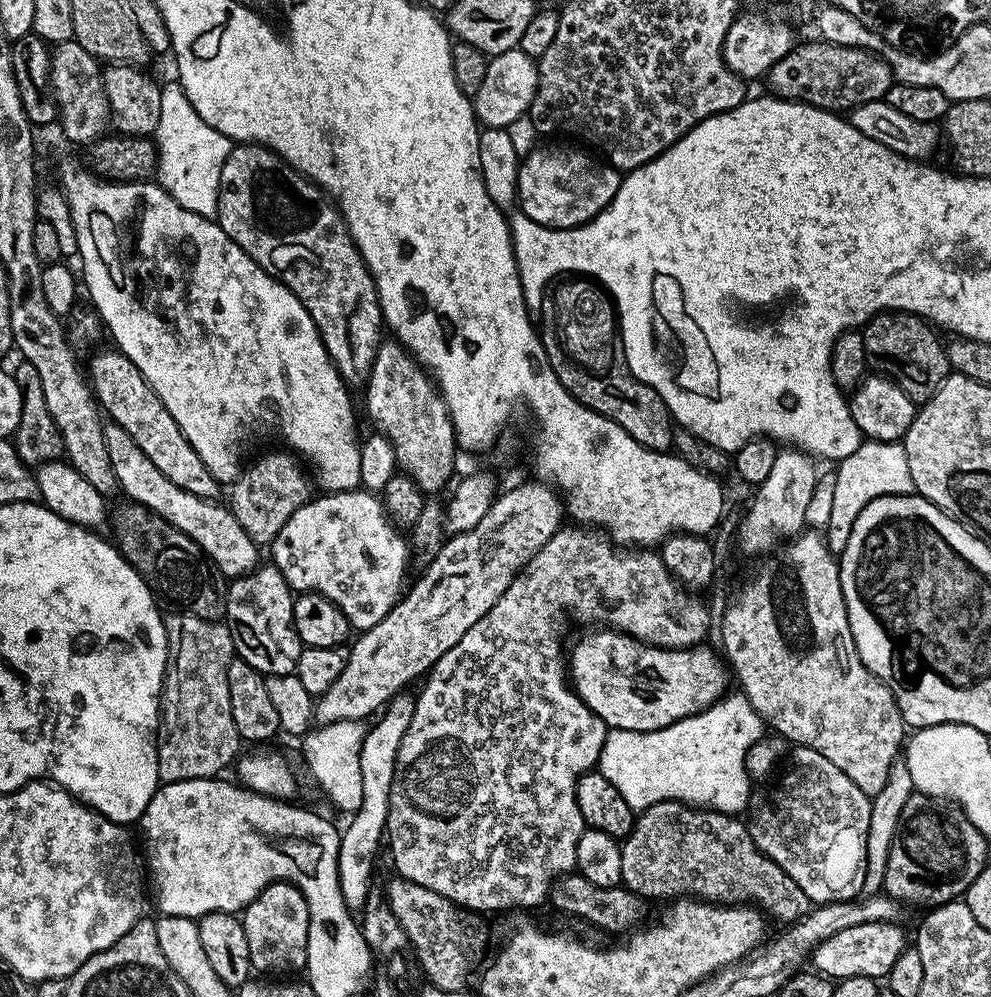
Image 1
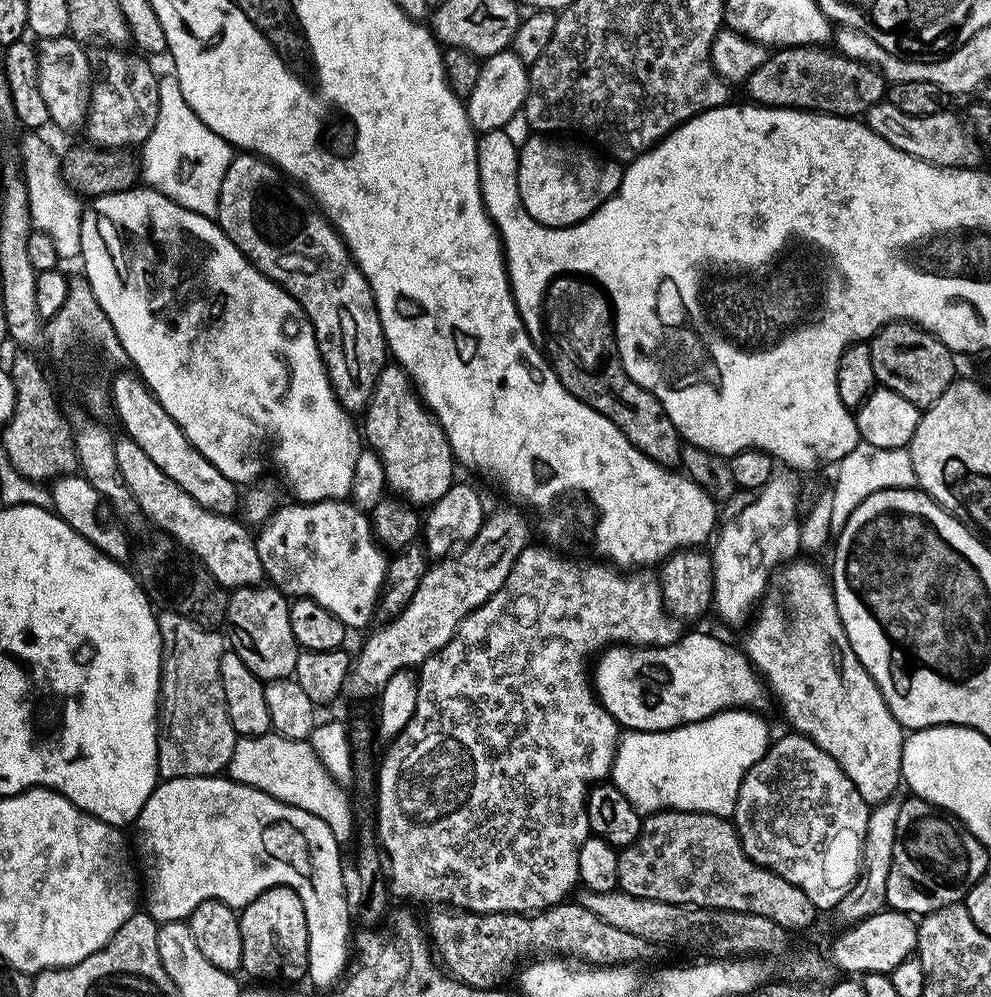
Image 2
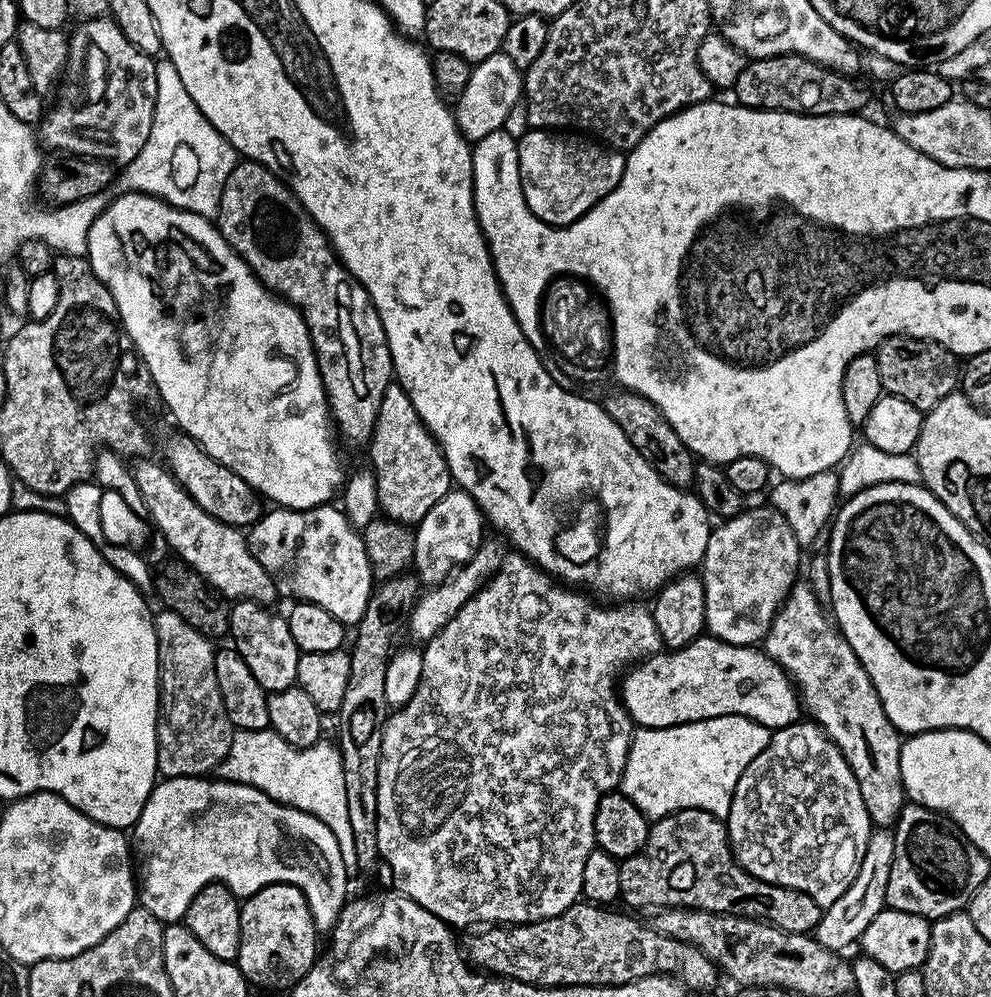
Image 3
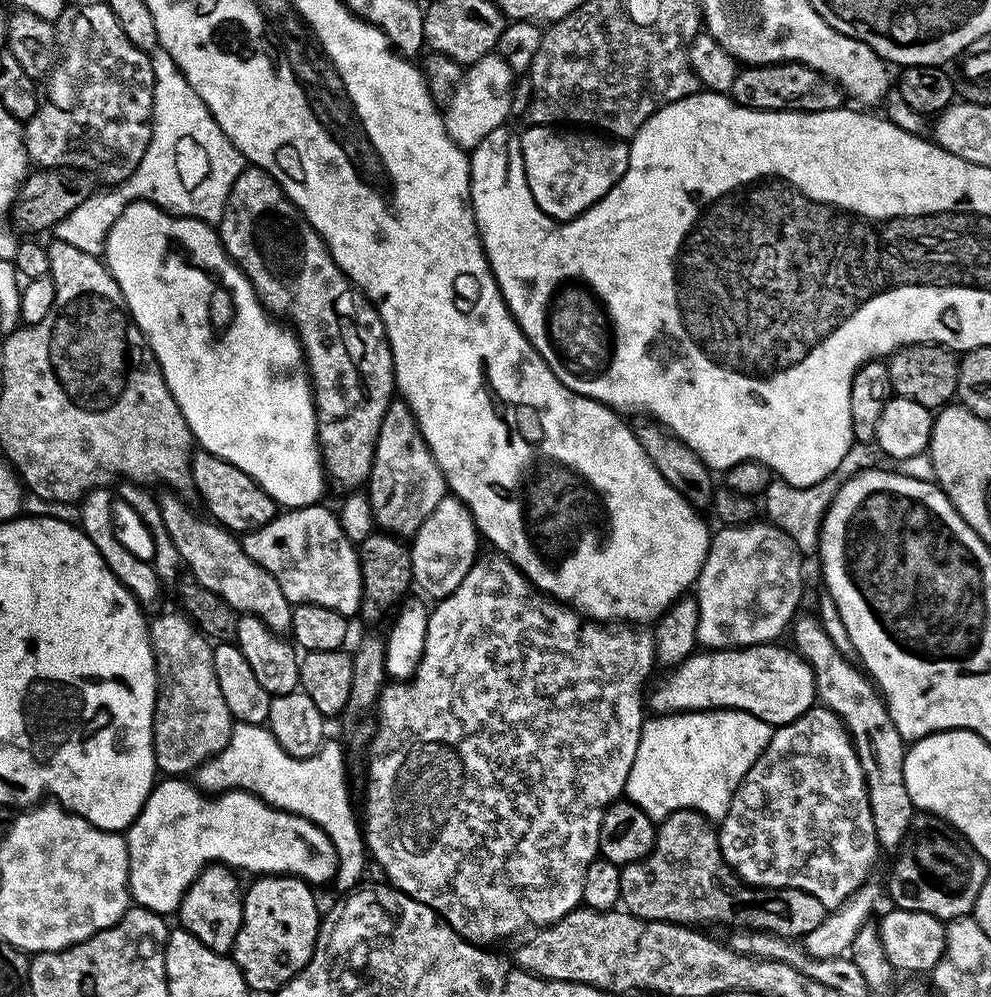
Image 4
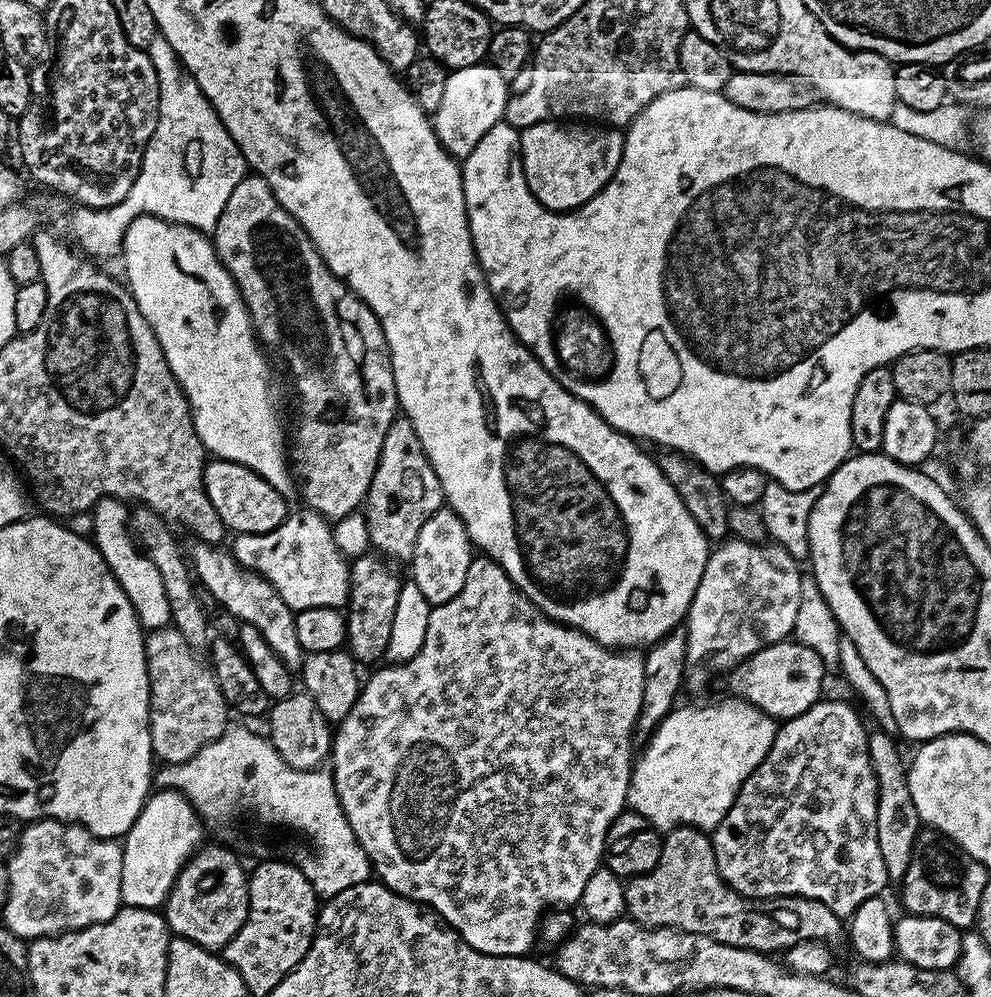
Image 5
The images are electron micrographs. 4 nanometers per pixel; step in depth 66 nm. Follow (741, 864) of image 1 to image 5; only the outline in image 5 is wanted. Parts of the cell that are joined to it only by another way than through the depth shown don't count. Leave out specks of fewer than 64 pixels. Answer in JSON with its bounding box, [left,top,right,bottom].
[624,824,842,954]

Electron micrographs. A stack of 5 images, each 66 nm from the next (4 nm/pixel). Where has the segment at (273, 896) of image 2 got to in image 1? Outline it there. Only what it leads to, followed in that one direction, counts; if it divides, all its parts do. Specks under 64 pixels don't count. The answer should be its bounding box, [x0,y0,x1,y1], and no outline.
[242,882,310,973]

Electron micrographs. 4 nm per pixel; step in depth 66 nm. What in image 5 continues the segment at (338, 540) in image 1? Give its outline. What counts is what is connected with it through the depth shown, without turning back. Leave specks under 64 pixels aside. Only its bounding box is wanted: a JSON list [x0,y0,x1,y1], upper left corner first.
[230,510,349,612]

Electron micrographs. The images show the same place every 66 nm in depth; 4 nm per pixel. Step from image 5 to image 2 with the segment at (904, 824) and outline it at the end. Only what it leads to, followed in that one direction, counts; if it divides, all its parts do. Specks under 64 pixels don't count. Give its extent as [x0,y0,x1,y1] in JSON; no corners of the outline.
[742,559,906,806]

